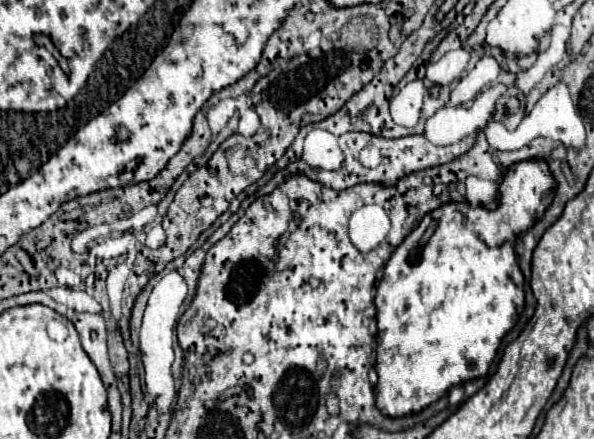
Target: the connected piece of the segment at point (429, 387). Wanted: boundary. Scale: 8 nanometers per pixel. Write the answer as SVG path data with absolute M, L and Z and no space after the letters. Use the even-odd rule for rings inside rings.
M523 160L511 164L499 184L497 208L473 208L469 202L447 202L429 212L417 228L397 246L385 264L383 278L377 284L377 408L385 416L405 416L423 410L439 400L449 388L485 376L497 356L503 336L513 328L525 306L523 274L517 264L515 240L523 236L545 214L557 192L555 176L545 160ZM437 218L439 226L423 242L429 222Z

